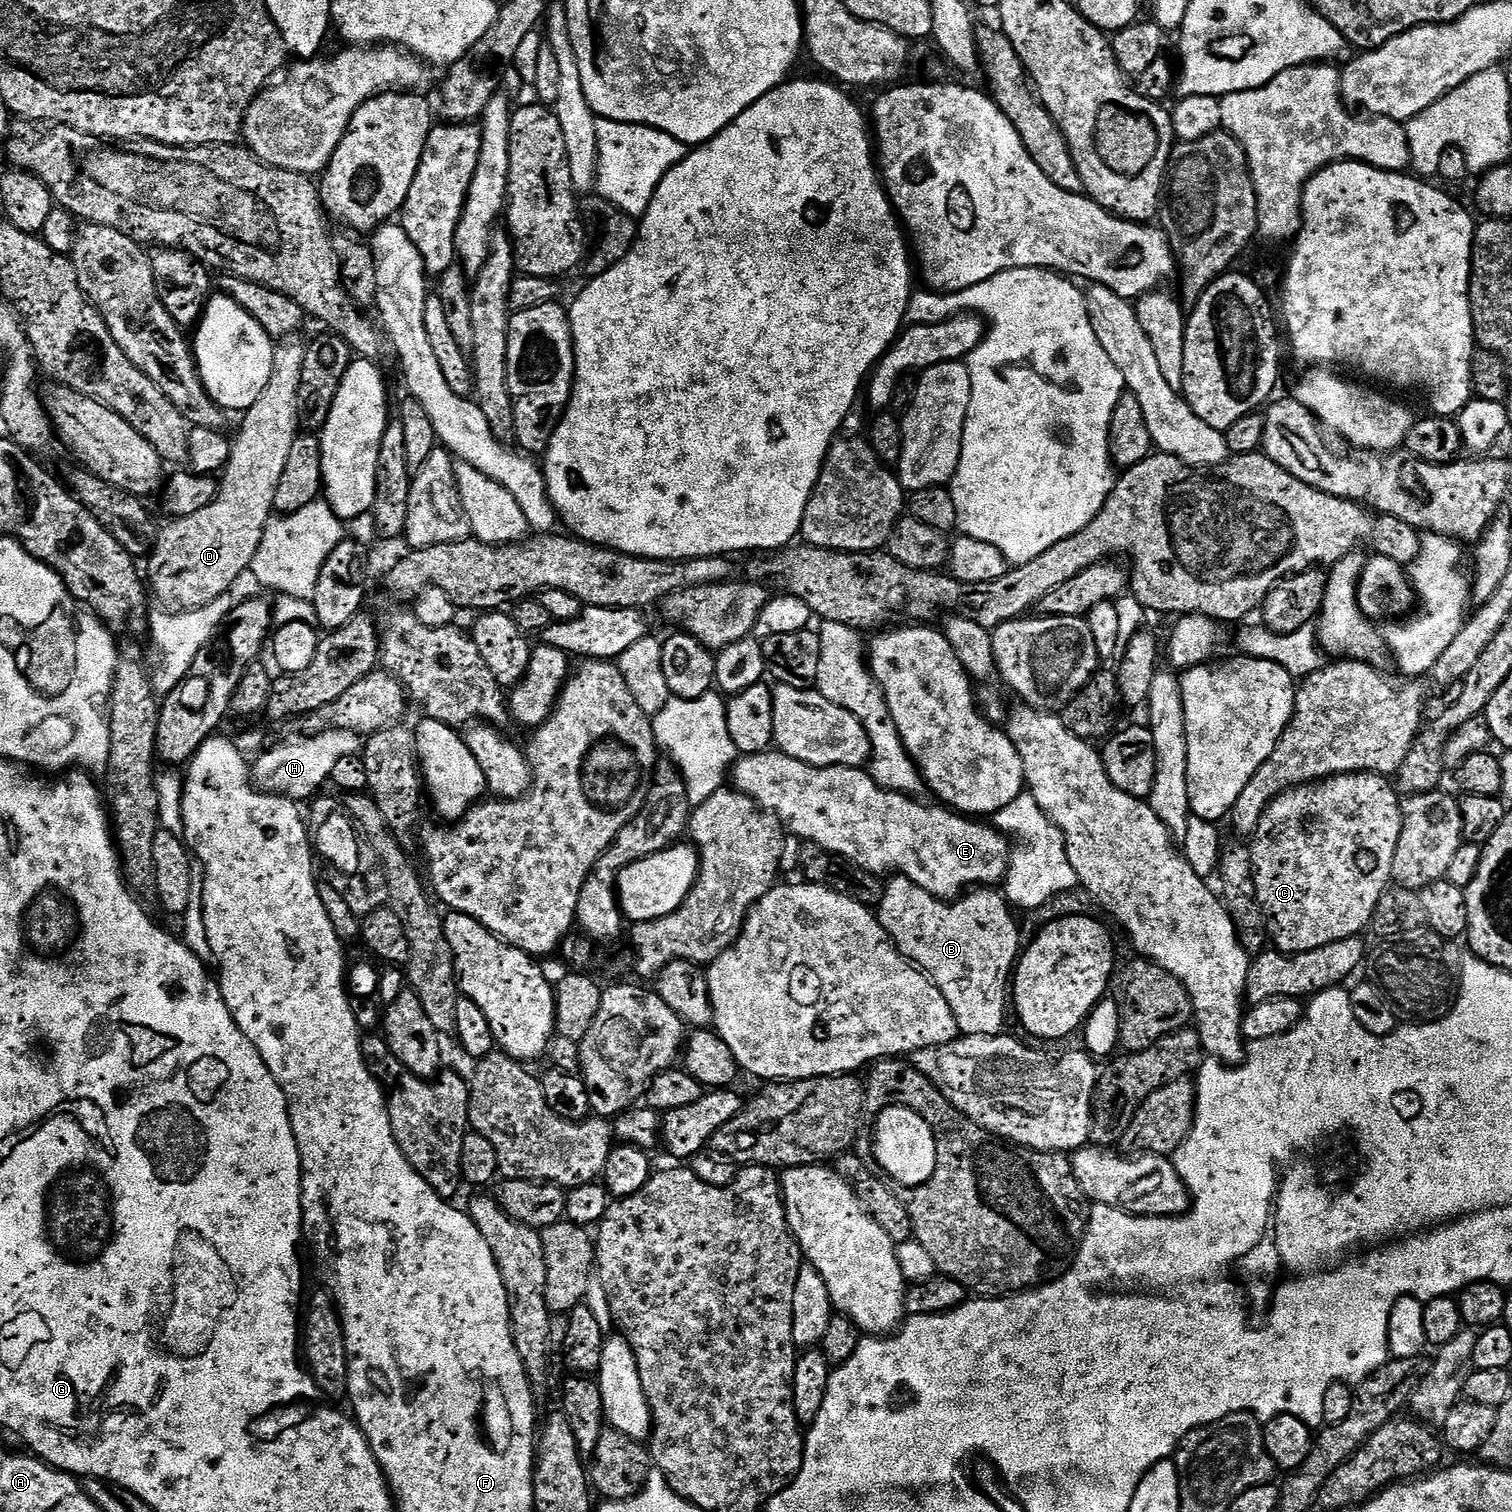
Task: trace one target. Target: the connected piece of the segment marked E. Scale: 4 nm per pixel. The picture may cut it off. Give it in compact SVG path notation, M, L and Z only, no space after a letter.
M769 750L756 756L741 755L730 773L730 780L735 791L759 804L765 812L777 816L785 829L791 835L800 837L801 841L822 846L833 856L845 856L867 872L888 872L910 878L914 886L937 896L939 900L951 902L965 890L999 885L1008 873L1013 845L1009 837L991 823L969 818L936 802L919 804L911 795L883 788L872 777L871 771L864 768L819 768L798 762L785 752Z

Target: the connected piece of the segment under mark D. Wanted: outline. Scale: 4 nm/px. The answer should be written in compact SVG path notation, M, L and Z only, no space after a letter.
M289 338L275 345L270 382L266 382L266 390L258 394L258 402L254 402L254 406L243 413L240 433L234 436L232 453L218 480L216 499L210 502L210 506L198 510L198 514L177 516L171 521L173 524L165 528L163 525L159 529L156 545L146 560L146 584L155 603L156 600L160 603L157 605L181 612L197 611L231 593L240 575L249 571L263 531L274 516L274 494L278 490L278 482L282 482L286 458L290 458L290 446L294 446L294 438L298 435L299 428L296 427L302 424L302 402L298 398L298 386L302 380L305 351L305 341L300 341L300 338Z

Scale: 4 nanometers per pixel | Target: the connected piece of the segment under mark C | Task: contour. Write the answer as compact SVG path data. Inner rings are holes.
M1351 772L1341 776L1329 776L1326 780L1318 780L1311 784L1300 784L1296 788L1286 790L1280 796L1273 798L1262 814L1261 822L1257 826L1254 839L1250 844L1256 893L1268 923L1268 934L1271 943L1279 951L1291 954L1318 950L1318 946L1330 946L1330 942L1342 942L1342 938L1360 936L1363 933L1363 928L1367 929L1372 923L1372 915L1378 906L1378 898L1382 898L1382 894L1388 891L1393 883L1394 850L1398 850L1398 834L1402 834L1403 821L1402 800L1394 787L1393 781L1389 777L1378 776L1375 772Z

